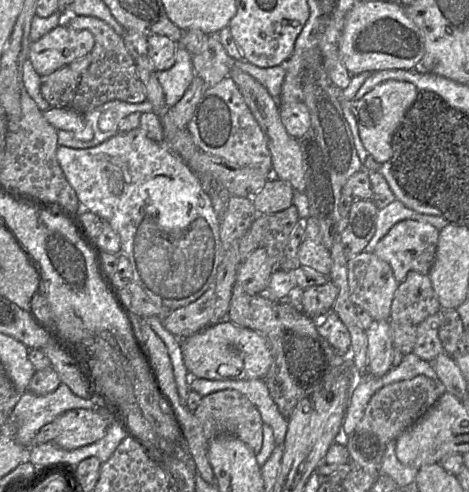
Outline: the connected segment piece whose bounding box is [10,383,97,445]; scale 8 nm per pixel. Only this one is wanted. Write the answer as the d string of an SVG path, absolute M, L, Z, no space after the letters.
M64 383L46 395L35 395L26 391L22 393L10 414L10 418L17 425L15 441L19 445L28 445L42 427L52 423L63 413L96 407L95 402L76 396Z

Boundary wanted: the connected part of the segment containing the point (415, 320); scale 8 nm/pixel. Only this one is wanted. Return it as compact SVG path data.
M410 272L394 294L389 320L393 324L416 327L440 310L441 306L429 275Z

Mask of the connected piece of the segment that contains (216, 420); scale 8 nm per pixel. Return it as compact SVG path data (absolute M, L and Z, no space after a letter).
M220 390L201 398L201 401L193 412L199 420L208 442L214 438L226 435L233 436L245 443L254 454L262 447L262 419L254 404L242 393L236 390Z

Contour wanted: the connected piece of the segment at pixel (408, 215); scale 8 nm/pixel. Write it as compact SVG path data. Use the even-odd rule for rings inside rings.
M395 200L378 212L376 230L364 249L364 253L373 253L378 242L399 222L403 220L413 220L417 222L431 224L439 231L450 223L442 218L432 215L420 214L407 208L399 200Z

